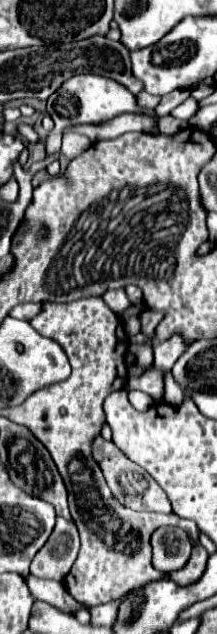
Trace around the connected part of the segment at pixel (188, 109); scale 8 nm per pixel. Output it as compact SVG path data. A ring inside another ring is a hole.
M187 98L183 104L179 104L175 110L171 110L171 116L175 116L175 118L179 118L179 120L189 120L195 112L199 110L199 106L197 106L197 100L193 100L193 98Z

